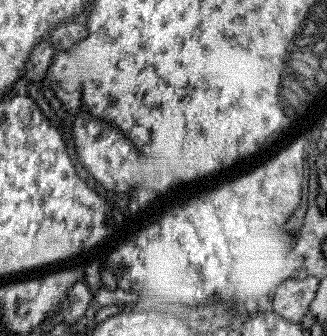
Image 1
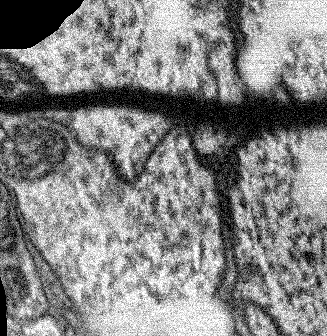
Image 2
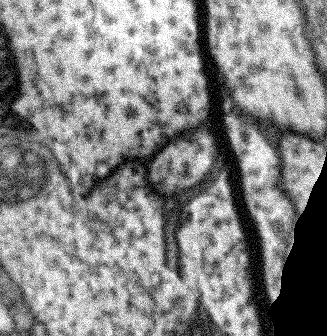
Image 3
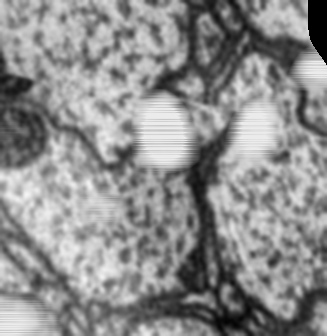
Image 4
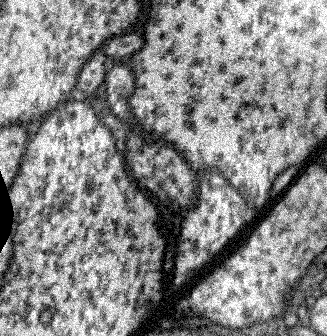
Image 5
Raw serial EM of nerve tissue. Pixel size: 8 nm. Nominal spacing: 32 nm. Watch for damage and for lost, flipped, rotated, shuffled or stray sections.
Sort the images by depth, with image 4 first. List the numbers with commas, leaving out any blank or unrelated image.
4, 1, 3, 5, 2

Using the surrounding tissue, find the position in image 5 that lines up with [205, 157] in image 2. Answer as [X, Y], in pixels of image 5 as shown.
[189, 213]

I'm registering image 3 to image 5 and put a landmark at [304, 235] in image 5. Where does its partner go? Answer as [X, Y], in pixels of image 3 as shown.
[35, 270]

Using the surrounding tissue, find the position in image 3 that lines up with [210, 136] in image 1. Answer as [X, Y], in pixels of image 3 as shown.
[79, 137]

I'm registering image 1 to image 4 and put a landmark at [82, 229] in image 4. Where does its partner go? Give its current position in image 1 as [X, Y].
[214, 204]

